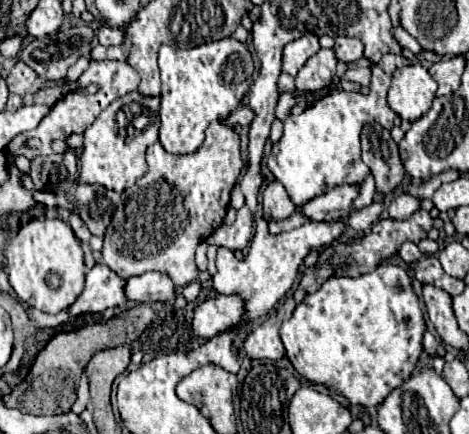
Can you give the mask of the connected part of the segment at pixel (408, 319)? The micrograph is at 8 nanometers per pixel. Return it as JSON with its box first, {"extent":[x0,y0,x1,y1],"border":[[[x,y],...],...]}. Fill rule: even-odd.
{"extent":[280,263,426,409],"border":[[[382,263],[378,265],[372,273],[366,273],[366,275],[358,275],[358,277],[330,277],[326,279],[320,289],[316,293],[310,293],[294,311],[294,315],[282,323],[280,327],[280,337],[282,337],[282,343],[286,347],[286,355],[290,359],[290,363],[294,365],[294,369],[308,381],[314,381],[314,383],[322,383],[326,387],[334,387],[338,389],[350,403],[354,405],[362,405],[366,409],[374,409],[376,405],[382,403],[382,399],[392,391],[396,389],[404,379],[408,379],[418,363],[418,357],[422,353],[422,333],[426,329],[426,323],[424,323],[424,317],[422,317],[422,311],[420,311],[420,301],[418,297],[414,295],[412,291],[412,279],[410,275],[400,267],[400,265],[394,265],[394,263]]]}

